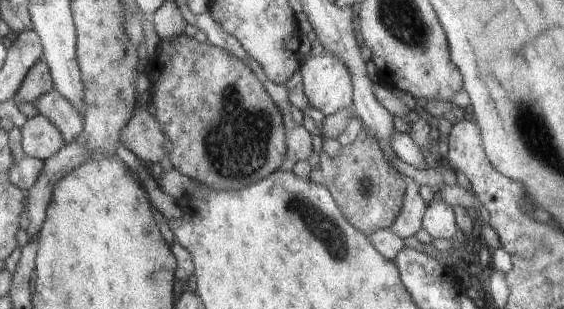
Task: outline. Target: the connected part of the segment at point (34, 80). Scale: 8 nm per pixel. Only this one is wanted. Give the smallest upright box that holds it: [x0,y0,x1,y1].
[16,59,55,104]

